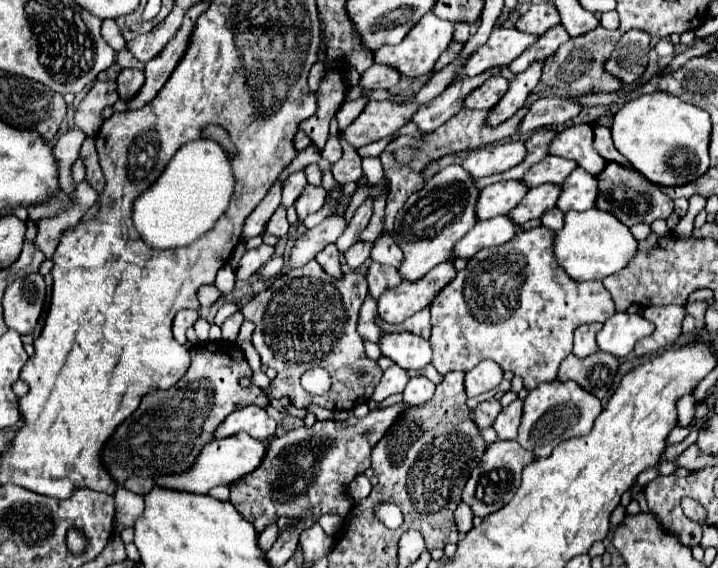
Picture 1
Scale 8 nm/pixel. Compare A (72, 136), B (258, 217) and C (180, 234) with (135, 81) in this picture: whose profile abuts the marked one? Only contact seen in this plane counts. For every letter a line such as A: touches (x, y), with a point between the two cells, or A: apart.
A: apart
B: apart
C: apart

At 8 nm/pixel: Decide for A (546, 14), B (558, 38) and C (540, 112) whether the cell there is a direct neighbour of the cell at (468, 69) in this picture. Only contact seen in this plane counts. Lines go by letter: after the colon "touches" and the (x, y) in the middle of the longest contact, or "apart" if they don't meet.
A: touches (524, 32)
B: touches (523, 51)
C: apart

